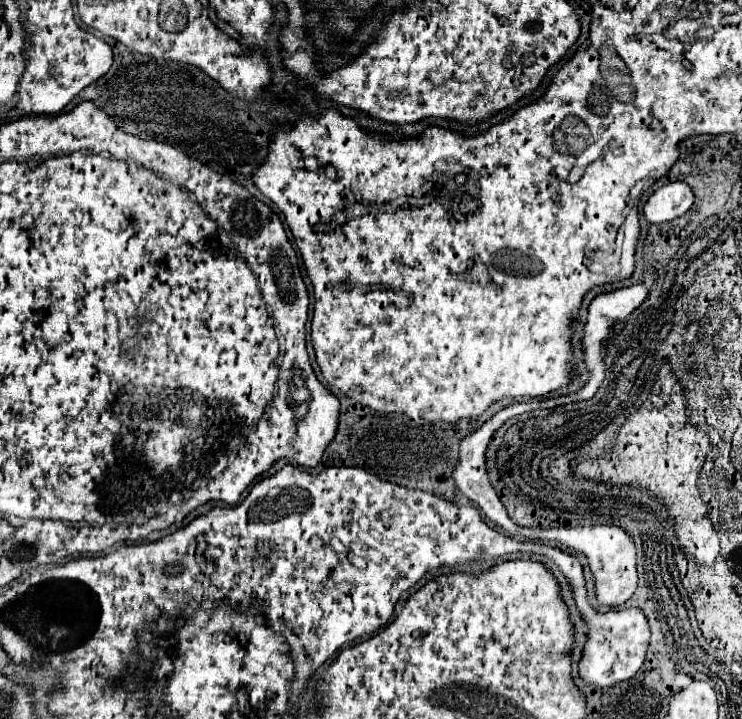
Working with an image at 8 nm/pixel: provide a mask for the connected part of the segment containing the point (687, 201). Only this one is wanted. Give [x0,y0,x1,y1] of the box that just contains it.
[644,182,694,222]

